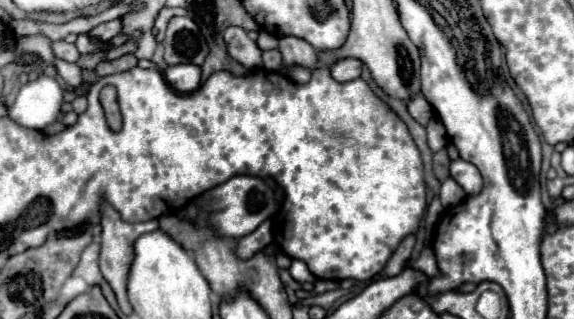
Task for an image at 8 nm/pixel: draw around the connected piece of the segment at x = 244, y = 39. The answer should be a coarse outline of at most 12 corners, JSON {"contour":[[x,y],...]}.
{"contour":[[228,26],[228,54],[248,70],[262,66],[262,50],[244,28]]}

